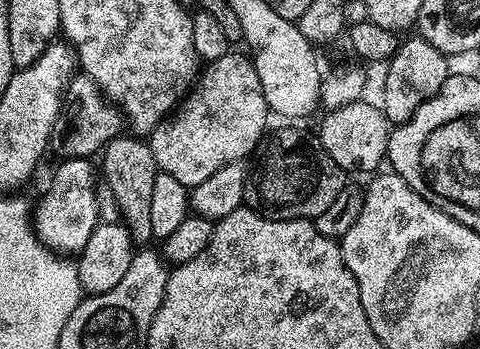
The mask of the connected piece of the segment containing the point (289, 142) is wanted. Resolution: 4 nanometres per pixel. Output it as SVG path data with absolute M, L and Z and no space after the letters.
M283 124L280 130L272 129L266 135L263 155L259 158L259 179L255 182L260 200L267 205L262 207L261 213L264 218L313 220L349 185L349 174L335 165L312 135L310 138L305 131L294 130L291 126L294 125Z

